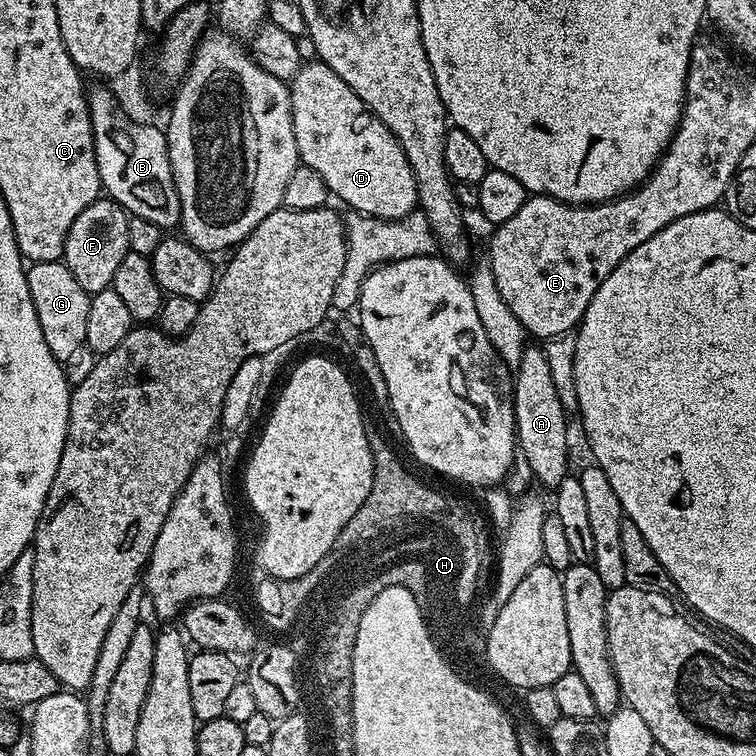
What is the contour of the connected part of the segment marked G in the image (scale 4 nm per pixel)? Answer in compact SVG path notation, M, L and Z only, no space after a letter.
M60 260L35 262L27 269L30 298L34 298L34 310L38 314L38 326L42 326L42 338L50 346L50 354L61 362L68 362L86 345L86 322L88 321L91 295L78 286L78 278Z

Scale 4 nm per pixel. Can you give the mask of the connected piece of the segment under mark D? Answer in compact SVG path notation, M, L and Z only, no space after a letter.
M323 62L301 63L298 74L290 81L288 93L294 122L294 142L298 146L300 164L310 166L326 182L329 193L336 196L351 211L379 220L401 220L417 211L416 179L410 170L410 162L392 131L364 105L362 98L330 70Z

